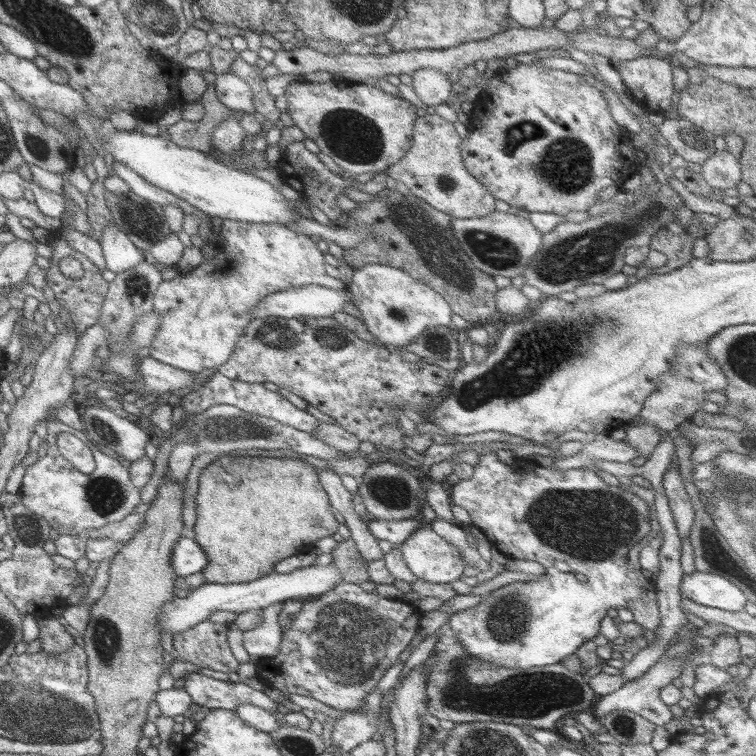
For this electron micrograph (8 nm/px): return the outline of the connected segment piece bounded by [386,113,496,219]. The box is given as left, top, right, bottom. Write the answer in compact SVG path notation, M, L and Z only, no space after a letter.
M436 113L417 116L410 140L406 154L386 170L396 182L410 189L409 194L453 219L481 217L495 210L494 197L473 178L462 162L459 151L461 138L452 122Z

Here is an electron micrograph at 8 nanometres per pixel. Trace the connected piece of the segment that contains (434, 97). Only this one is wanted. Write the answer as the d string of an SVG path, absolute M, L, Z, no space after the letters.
M421 69L412 76L412 88L420 102L427 107L445 104L452 92L452 83L448 75L433 69Z

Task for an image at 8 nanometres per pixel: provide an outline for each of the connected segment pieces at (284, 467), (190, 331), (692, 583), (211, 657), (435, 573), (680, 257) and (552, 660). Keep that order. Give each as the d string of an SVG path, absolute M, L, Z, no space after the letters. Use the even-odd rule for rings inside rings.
M233 455L220 457L216 461L212 461L210 465L204 468L199 477L199 489L196 496L196 525L194 532L196 533L196 543L204 549L206 559L208 559L208 566L202 570L205 583L223 584L223 583L248 583L252 580L262 578L274 572L276 565L294 555L302 554L313 549L313 546L320 539L325 537L332 537L337 531L339 523L336 521L334 511L329 503L328 495L322 488L317 473L317 468L302 461L302 459L295 458L276 458L276 457L234 457Z
M222 219L218 222L218 234L226 240L226 245L217 245L213 261L201 262L185 276L179 274L170 281L162 281L153 298L153 310L161 316L158 333L148 348L148 356L185 370L196 376L204 376L216 371L230 356L238 338L244 334L244 328L250 322L249 310L261 298L273 292L298 288L304 285L318 285L332 290L345 290L345 284L332 277L324 269L324 254L316 246L316 240L304 234L298 234L284 224L256 224Z
M694 571L683 579L681 591L684 597L701 606L726 611L743 611L746 604L744 592L722 576Z
M208 619L173 636L173 646L183 661L194 667L224 674L236 673L239 663L232 655L226 636L227 626Z
M422 503L419 513L422 524L412 532L412 536L406 542L400 545L402 559L404 559L406 567L412 572L412 575L416 576L416 579L428 583L451 584L455 580L459 580L466 568L464 561L462 561L462 555L458 553L454 544L448 543L430 528L432 527L432 520L435 520L436 516L433 515L432 507L428 503Z
M660 229L651 238L649 248L665 254L667 262L662 267L653 268L651 274L666 274L694 260L692 247L696 239L687 232L672 234L668 229Z
M494 451L482 454L479 459L479 464L474 466L474 475L472 478L461 480L460 483L448 485L450 488L451 503L453 506L462 506L462 508L468 512L472 519L472 525L484 533L490 544L492 544L492 547L498 549L498 551L509 559L538 562L538 564L541 564L545 568L545 573L541 580L508 584L508 586L484 596L484 599L482 599L482 602L478 603L478 606L452 614L452 617L447 623L454 631L456 640L460 642L463 649L470 657L490 663L496 667L503 667L504 669L530 669L532 667L546 667L561 663L561 660L564 660L567 656L575 654L576 650L578 650L584 642L593 640L599 633L600 621L606 616L609 609L618 610L626 608L634 615L634 622L636 624L639 624L642 628L646 628L646 630L652 630L654 633L657 631L658 625L660 624L660 612L657 604L655 584L643 576L642 570L629 569L628 565L628 553L630 549L642 539L648 537L652 530L649 508L646 501L636 496L633 492L626 490L623 486L616 487L608 485L598 477L596 471L592 471L591 469L553 469L552 467L542 467L534 462L534 460L529 461L528 459L521 459L520 457L515 458L513 463L507 464L499 460ZM558 561L566 563L570 572L558 572L556 570L556 563ZM579 573L586 577L585 582L578 580Z

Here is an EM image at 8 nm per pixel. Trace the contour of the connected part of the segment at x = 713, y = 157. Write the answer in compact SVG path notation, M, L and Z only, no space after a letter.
M717 150L704 160L701 166L701 175L713 190L724 191L724 189L743 186L741 164L728 150Z

